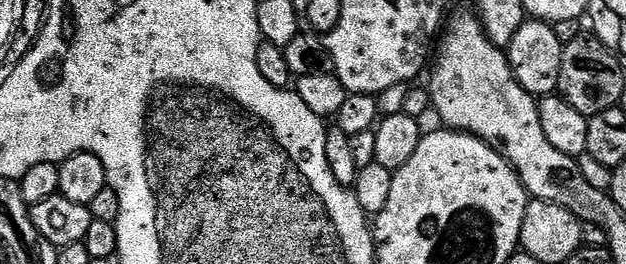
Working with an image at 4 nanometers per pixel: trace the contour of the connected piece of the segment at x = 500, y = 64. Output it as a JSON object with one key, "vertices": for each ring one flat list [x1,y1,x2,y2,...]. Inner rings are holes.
{"vertices":[[455,19,446,28,442,36,443,44,439,47,439,60,435,63,435,72,431,75,429,82,429,94,431,107,441,118,444,119,448,128,457,131,466,131,468,135,476,135,478,139,495,150,495,152,515,169,516,175,523,180,523,186,527,188,532,196,539,197,544,194,546,187,554,185,558,179,567,179,576,170,577,163,574,158,561,149,553,149,541,129,539,120,539,108,536,96,531,95,524,87,513,78,511,65,507,62,506,54,498,51,493,44,487,40,488,32,484,24,475,19]]}

